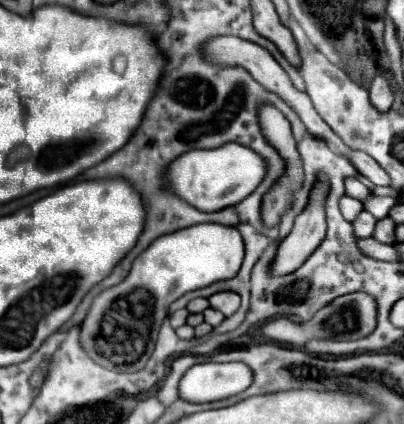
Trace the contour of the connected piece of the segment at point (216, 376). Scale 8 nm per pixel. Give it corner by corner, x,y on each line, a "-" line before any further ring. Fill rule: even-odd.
202,362
194,364
180,378
178,394
188,402
214,402
244,392
252,382
252,372
246,364

